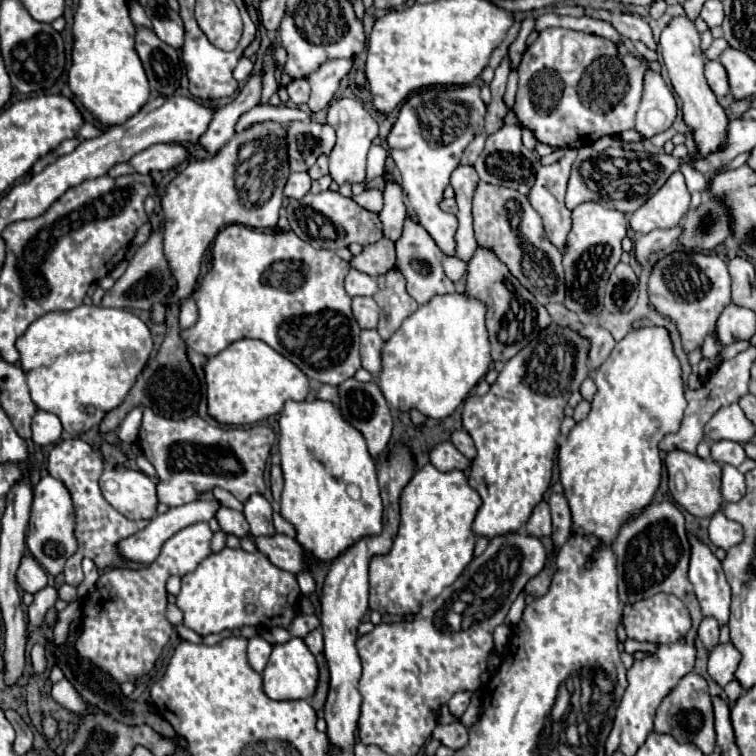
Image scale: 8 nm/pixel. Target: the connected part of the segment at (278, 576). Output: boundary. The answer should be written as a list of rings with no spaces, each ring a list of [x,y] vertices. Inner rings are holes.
[[[223,548],[221,552],[207,556],[193,572],[185,574],[181,578],[181,590],[177,594],[177,606],[183,612],[183,624],[195,630],[199,636],[237,630],[243,626],[289,628],[295,618],[299,600],[301,590],[295,574],[277,568],[259,550],[255,554],[249,554],[245,550],[233,548]],[[265,588],[277,594],[273,608],[265,608],[257,598]]]

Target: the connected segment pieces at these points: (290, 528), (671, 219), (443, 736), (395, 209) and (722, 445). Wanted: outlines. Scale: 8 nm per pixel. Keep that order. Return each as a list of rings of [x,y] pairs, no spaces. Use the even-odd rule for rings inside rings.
[[[279,512],[273,514],[273,524],[275,524],[275,530],[277,530],[279,534],[285,534],[285,536],[295,538],[295,526],[293,526],[291,522],[287,522]]]
[[[677,172],[665,182],[665,186],[653,198],[649,198],[639,210],[631,214],[629,226],[637,234],[647,234],[655,228],[667,230],[677,226],[687,210],[689,210],[689,192],[683,174]]]
[[[451,722],[447,726],[437,724],[433,730],[433,738],[441,740],[441,744],[445,744],[453,750],[459,750],[469,742],[469,730],[461,722]]]
[[[387,182],[383,188],[383,210],[379,212],[379,220],[383,224],[383,234],[389,240],[397,240],[401,236],[401,228],[405,222],[405,192],[397,182]]]
[[[721,440],[721,442],[713,442],[711,444],[711,458],[719,464],[731,464],[731,466],[739,466],[747,456],[741,444],[737,442],[729,442],[729,440]]]

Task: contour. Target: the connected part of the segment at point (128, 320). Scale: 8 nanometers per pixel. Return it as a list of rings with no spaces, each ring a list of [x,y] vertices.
[[[81,304],[73,310],[57,310],[41,316],[25,330],[23,336],[17,338],[15,346],[19,350],[21,356],[19,362],[27,376],[29,394],[35,406],[39,410],[53,412],[61,420],[63,430],[69,432],[71,436],[81,436],[89,428],[97,426],[109,410],[117,408],[123,402],[137,374],[147,364],[149,352],[153,348],[153,340],[147,324],[141,318],[137,318],[133,312]]]

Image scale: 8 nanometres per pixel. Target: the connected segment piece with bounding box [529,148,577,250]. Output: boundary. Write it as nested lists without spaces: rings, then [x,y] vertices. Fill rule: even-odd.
[[[565,148],[561,160],[549,166],[539,166],[535,174],[535,184],[529,192],[529,202],[541,214],[547,238],[559,250],[565,248],[565,238],[571,226],[569,222],[571,212],[565,208],[565,188],[575,158],[577,158],[577,150]]]

